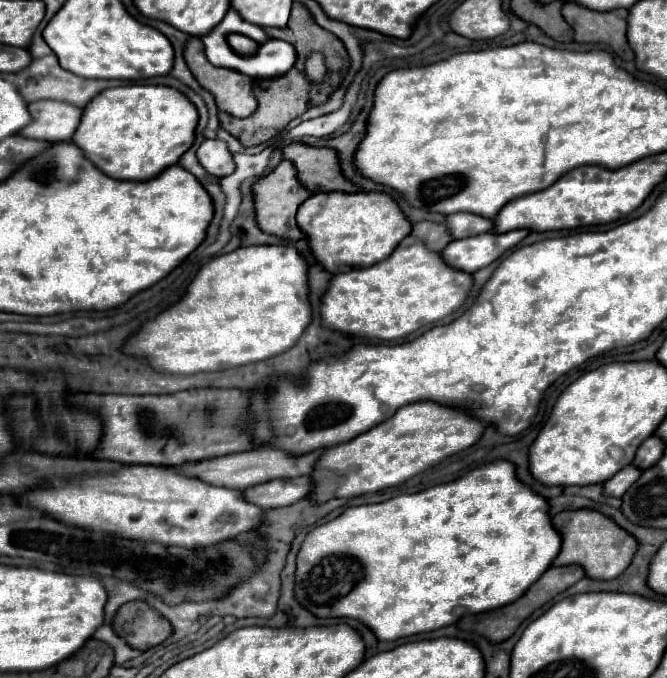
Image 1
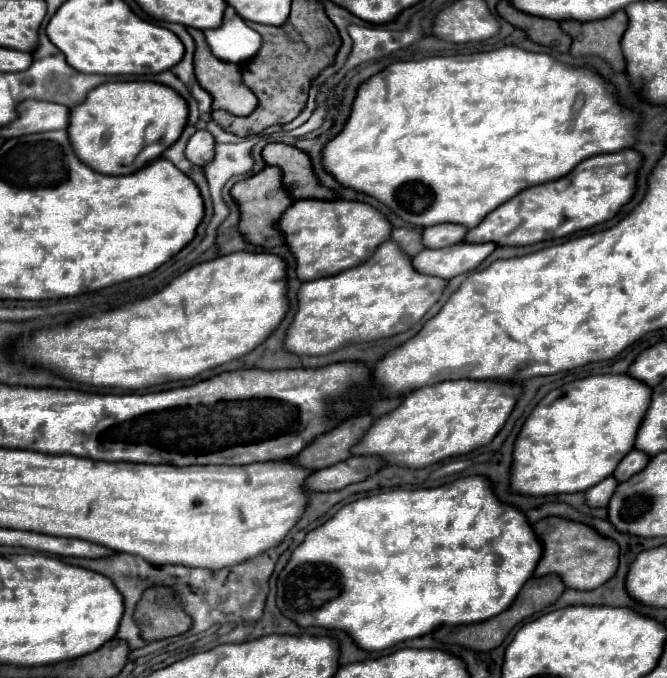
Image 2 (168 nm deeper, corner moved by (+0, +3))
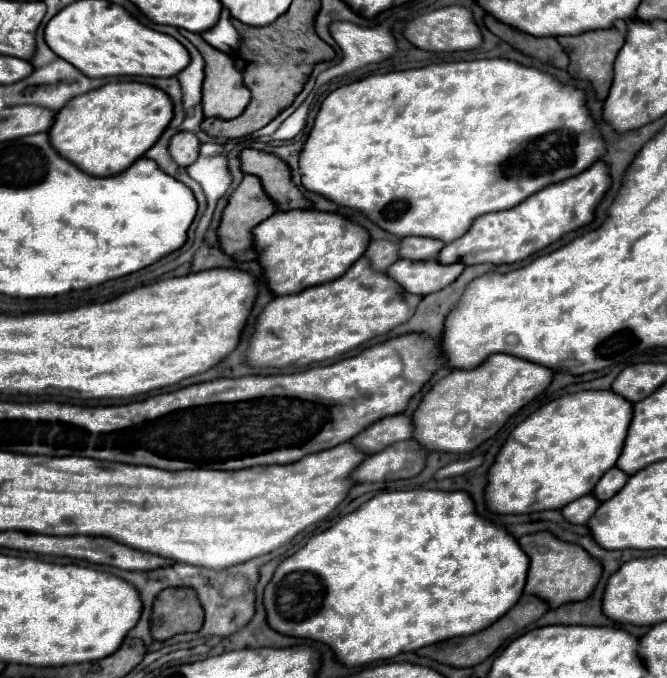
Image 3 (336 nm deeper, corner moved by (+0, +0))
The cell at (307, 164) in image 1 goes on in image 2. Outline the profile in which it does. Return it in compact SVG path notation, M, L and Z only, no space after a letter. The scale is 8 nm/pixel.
M266 144L262 150L262 158L266 166L276 166L282 170L282 184L286 188L288 178L288 196L292 200L318 198L318 200L334 200L336 194L328 188L322 188L312 172L308 156L294 146L286 144Z

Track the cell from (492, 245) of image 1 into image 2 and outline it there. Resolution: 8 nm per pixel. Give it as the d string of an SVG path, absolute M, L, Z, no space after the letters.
M454 244L440 250L422 250L412 258L412 264L420 268L420 272L428 272L430 276L440 276L450 280L458 274L472 272L488 254L494 252L494 244Z

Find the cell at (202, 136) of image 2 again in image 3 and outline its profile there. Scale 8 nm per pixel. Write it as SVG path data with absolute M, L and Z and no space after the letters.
M180 131L170 141L170 155L180 167L188 167L200 155L200 139L194 133Z

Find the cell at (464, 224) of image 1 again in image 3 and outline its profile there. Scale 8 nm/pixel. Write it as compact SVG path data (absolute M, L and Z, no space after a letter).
M404 237L400 241L400 257L412 261L424 261L428 257L438 257L442 251L444 241L432 237Z

